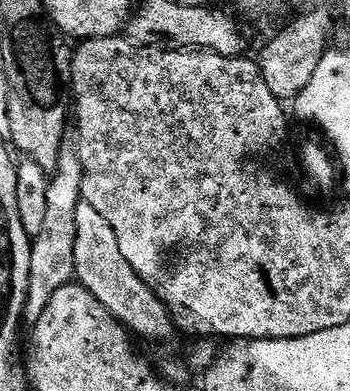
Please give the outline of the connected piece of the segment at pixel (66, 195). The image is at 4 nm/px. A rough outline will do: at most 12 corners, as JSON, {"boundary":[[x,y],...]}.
{"boundary":[[61,150],[43,231],[32,238],[24,320],[74,280],[85,168]]}

